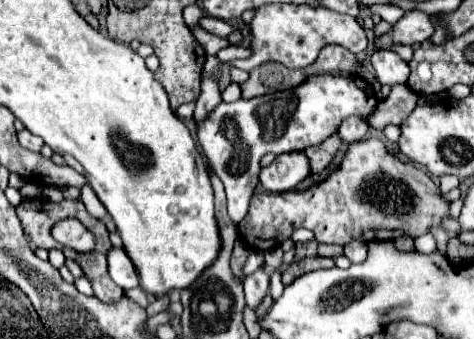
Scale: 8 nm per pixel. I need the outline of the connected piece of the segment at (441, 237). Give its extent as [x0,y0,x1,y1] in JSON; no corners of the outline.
[429,226,450,256]

